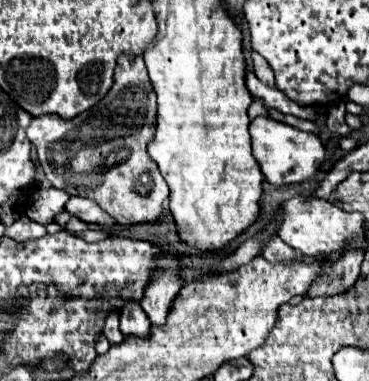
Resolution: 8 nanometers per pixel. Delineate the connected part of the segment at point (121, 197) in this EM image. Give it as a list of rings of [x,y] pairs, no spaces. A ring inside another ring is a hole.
[[[121,54],[115,72],[119,72],[115,86],[97,106],[71,120],[63,120],[57,114],[37,116],[27,128],[27,138],[37,148],[39,164],[55,188],[67,190],[71,196],[95,200],[119,224],[157,222],[163,216],[169,186],[147,152],[149,142],[155,138],[155,90],[149,82],[143,56],[139,54]]]

